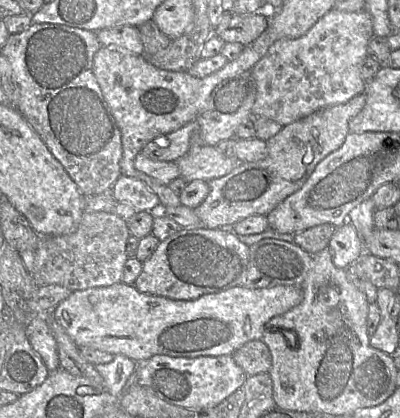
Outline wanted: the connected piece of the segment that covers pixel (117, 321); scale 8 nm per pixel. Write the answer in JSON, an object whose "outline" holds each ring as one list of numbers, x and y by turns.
{"outline":[[118,282,106,287,77,290,49,314,79,347,124,355,136,363,154,355,195,358,232,355,245,343,262,340,265,324,303,299,300,286,253,289,236,286,195,300,173,300,139,292,134,284]]}

